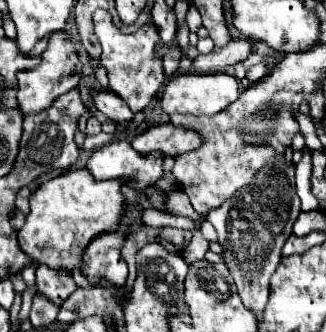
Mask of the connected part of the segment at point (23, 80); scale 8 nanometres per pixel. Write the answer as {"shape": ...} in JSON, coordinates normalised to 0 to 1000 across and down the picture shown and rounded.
{"shape":[[[196,96],[153,102],[153,127],[129,163],[129,187],[98,211],[74,211],[74,217],[49,223],[49,235],[55,235],[55,331],[67,337],[67,349],[80,349],[92,337],[110,343],[110,337],[141,331],[178,289],[233,265],[239,241],[245,241],[245,217],[252,217],[252,193],[239,181],[239,157],[233,157],[227,127],[215,120],[215,108],[202,108]]]}

